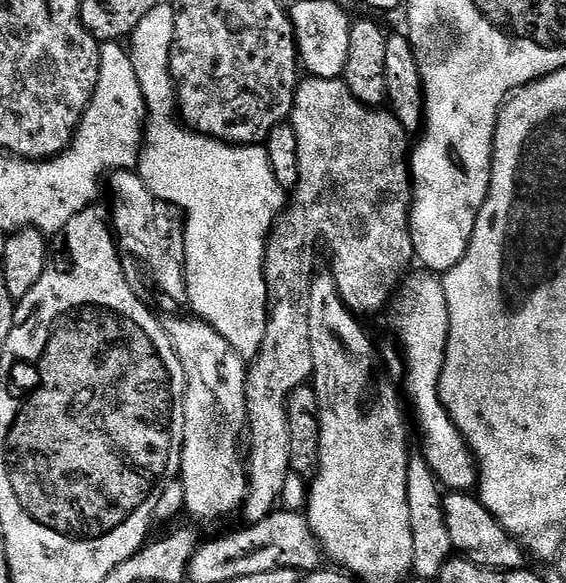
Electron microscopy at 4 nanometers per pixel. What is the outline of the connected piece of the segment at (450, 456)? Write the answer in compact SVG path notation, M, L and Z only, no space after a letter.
M411 271L399 283L389 302L389 314L395 324L395 333L399 336L398 348L401 350L401 361L407 365L407 397L411 400L411 409L415 412L415 421L419 424L419 441L423 444L421 455L427 460L427 466L435 472L444 490L452 493L467 493L476 488L479 479L479 466L475 454L467 446L463 433L448 415L443 401L439 398L439 384L447 358L447 340L449 339L449 303L445 299L445 287L442 280L430 271Z

